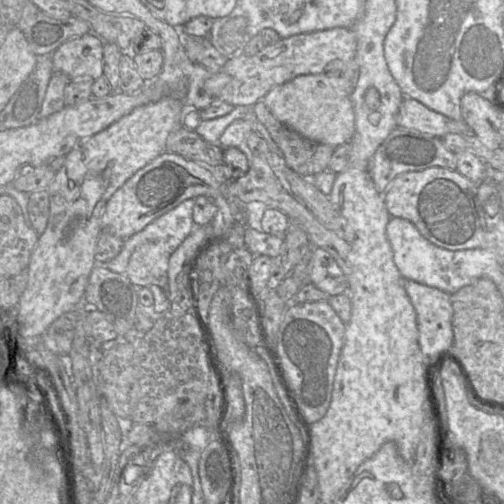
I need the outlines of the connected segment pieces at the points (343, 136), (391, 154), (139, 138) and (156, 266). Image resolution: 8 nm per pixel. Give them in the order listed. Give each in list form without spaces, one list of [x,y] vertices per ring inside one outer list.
[[[325,74],[300,75],[273,87],[262,99],[273,116],[303,137],[337,148],[355,133],[351,83],[344,77]]]
[[[396,127],[370,159],[368,172],[376,190],[384,195],[390,183],[397,176],[413,171],[423,171],[431,167],[456,170],[456,154],[445,147],[440,137]]]
[[[164,97],[136,107],[102,131],[79,141],[65,155],[63,166],[47,187],[49,219],[31,254],[27,286],[16,307],[18,335],[41,337],[58,317],[73,313],[83,304],[90,272],[97,263],[95,248],[107,201],[139,169],[165,151],[169,133],[182,126],[184,106],[179,99]]]
[[[146,242],[132,253],[125,274],[133,285],[148,287],[156,278],[167,273],[170,255],[164,243]]]

